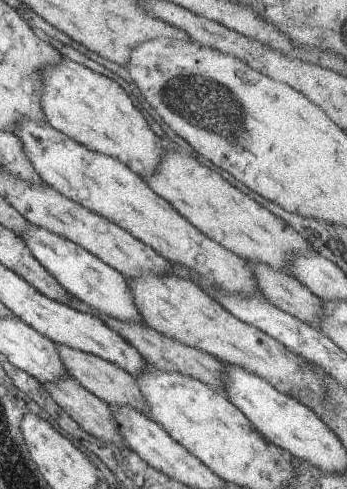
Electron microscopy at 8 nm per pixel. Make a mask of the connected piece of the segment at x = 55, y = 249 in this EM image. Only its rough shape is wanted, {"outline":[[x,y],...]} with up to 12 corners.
{"outline":[[31,224],[20,238],[79,301],[146,324],[129,283],[80,245]]}

